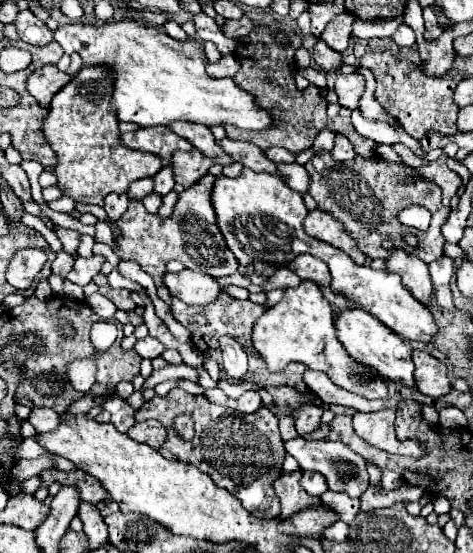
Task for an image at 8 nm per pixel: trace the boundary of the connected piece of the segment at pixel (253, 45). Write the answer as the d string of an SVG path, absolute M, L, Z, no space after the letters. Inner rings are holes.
M280 22L254 26L254 30L246 38L242 38L238 42L238 46L234 48L232 54L242 64L242 68L234 74L232 80L242 90L254 94L254 102L258 102L258 106L262 106L262 110L270 110L270 114L274 114L274 126L270 126L270 130L258 130L258 132L254 132L254 130L252 132L250 130L238 130L236 126L224 126L226 136L230 140L252 142L262 150L272 148L272 146L282 146L282 148L298 154L300 151L312 147L318 132L321 130L334 130L336 134L344 134L352 142L354 152L358 156L374 158L378 144L374 140L370 140L370 138L360 136L354 130L354 126L352 126L352 122L348 118L342 118L342 116L328 118L326 102L322 100L318 86L310 84L306 90L298 90L294 86L294 70L290 68L290 62L294 62L294 52L300 48L300 44L302 44L300 34L296 34L288 26L282 26ZM276 28L286 28L286 34L290 36L290 46L282 48L282 46L276 44L276 40L274 40L274 30Z

